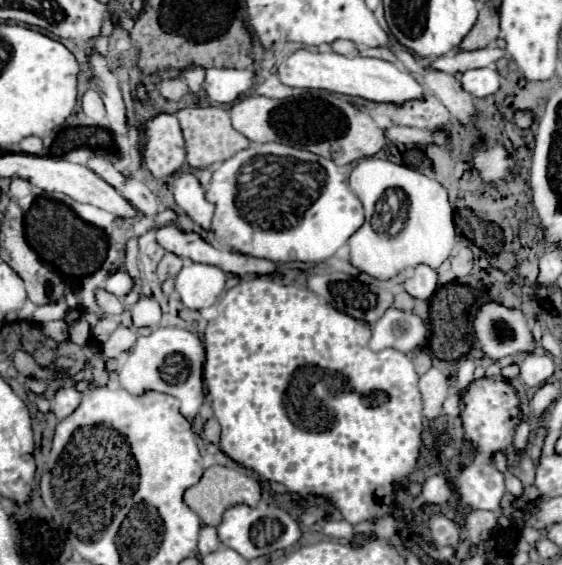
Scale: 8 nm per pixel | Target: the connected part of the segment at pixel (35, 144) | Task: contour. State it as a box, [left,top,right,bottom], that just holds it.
[20,136,42,154]

